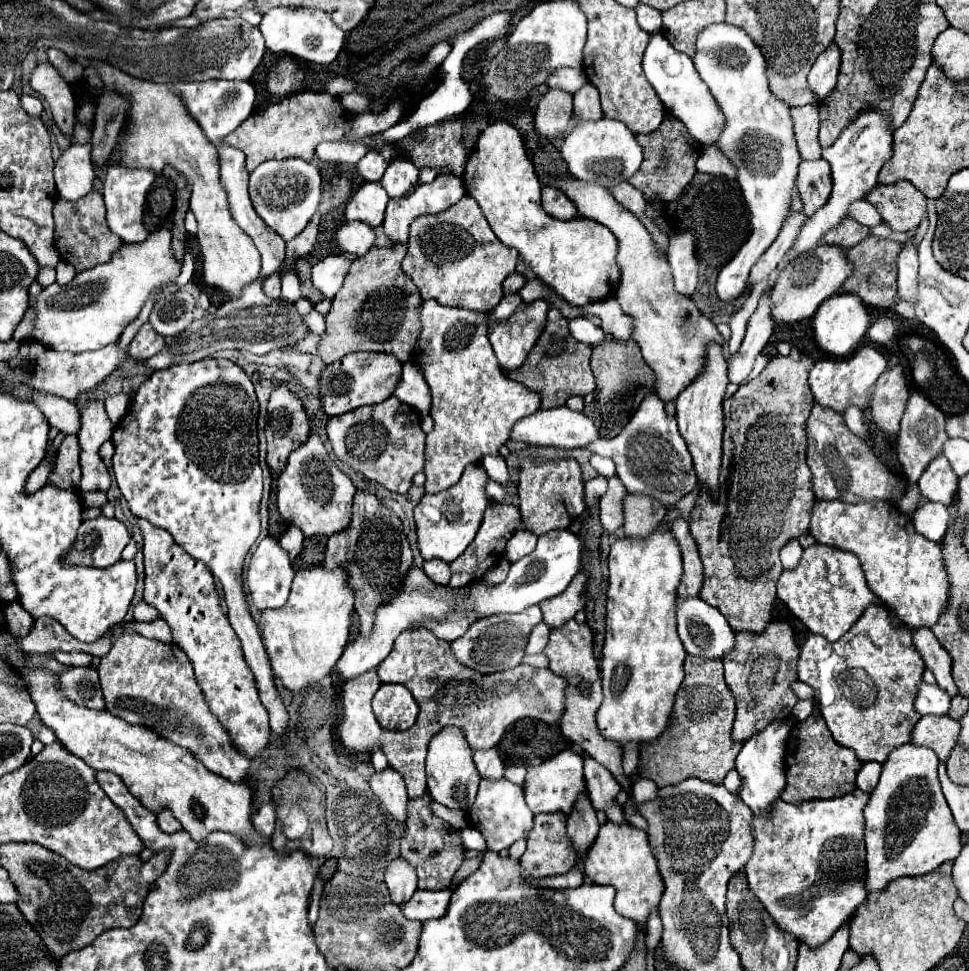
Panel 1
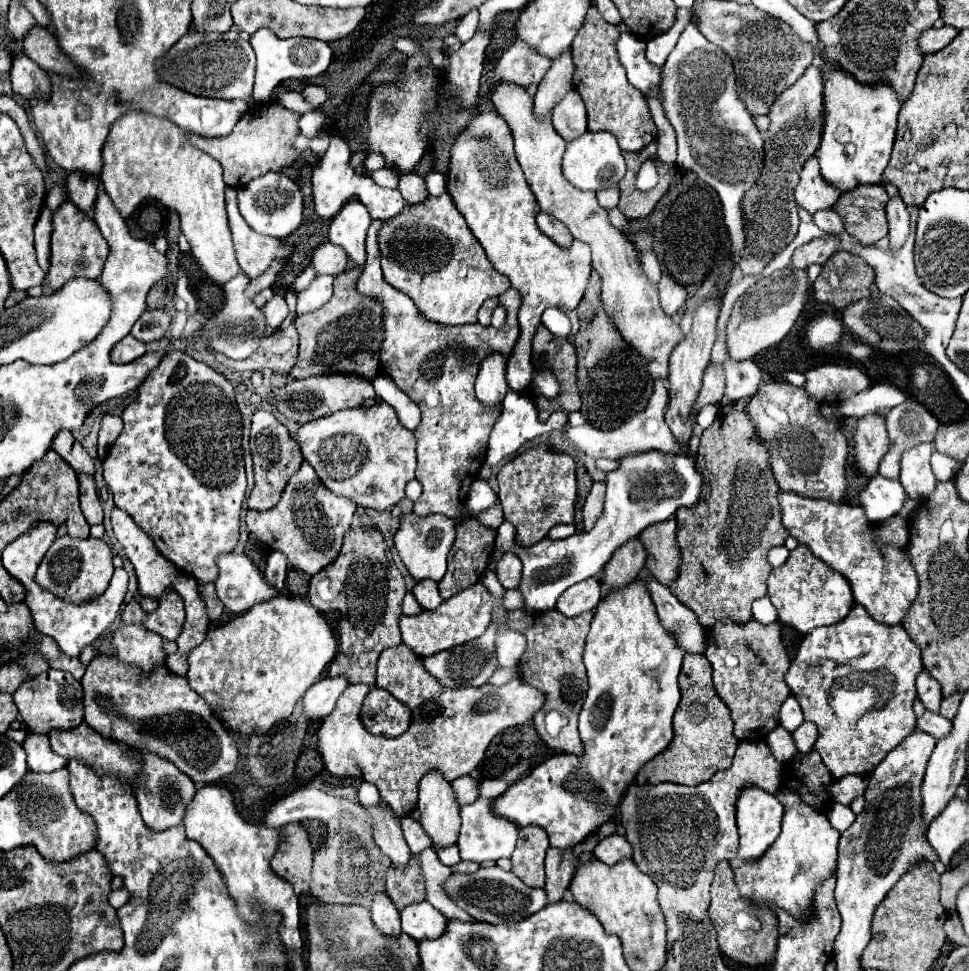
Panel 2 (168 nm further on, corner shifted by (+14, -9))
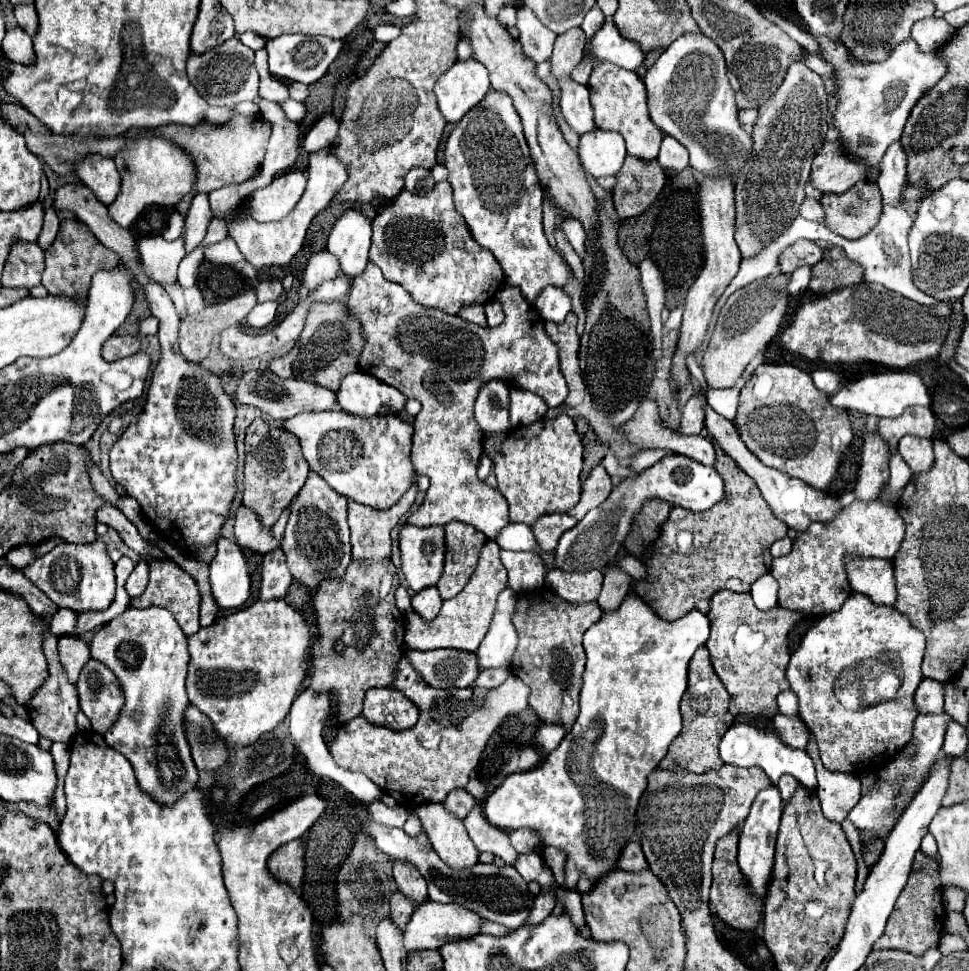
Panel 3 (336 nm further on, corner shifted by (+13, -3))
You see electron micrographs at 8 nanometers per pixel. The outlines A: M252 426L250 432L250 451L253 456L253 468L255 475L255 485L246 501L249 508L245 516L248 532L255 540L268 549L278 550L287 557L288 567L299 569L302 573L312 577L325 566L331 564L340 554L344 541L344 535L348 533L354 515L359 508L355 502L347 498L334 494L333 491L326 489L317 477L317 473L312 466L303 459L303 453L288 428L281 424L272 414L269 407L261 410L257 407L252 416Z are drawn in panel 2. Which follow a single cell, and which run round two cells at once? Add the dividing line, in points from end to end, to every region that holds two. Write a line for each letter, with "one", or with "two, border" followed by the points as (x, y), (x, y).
A: two, border (303, 460), (286, 482), (277, 503), (264, 510), (249, 509)

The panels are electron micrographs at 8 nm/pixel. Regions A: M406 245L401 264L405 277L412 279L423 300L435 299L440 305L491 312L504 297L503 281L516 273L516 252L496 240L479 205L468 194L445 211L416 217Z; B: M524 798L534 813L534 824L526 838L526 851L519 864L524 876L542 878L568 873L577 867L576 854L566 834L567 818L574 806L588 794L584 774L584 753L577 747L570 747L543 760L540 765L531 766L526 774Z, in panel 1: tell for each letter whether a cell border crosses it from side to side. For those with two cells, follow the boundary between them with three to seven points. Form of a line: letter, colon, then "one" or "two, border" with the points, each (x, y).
A: one
B: two, border (534, 815), (539, 812), (560, 811), (567, 816)

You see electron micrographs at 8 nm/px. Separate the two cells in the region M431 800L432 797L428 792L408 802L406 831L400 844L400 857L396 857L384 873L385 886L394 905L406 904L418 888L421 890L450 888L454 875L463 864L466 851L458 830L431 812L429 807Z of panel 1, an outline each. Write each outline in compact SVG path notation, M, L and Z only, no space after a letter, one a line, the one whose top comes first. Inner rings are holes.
M424 793L408 802L406 831L400 844L400 857L415 868L417 888L421 890L444 890L450 888L459 867L463 864L465 850L458 830L440 820L431 812L429 803L432 797Z
M396 857L388 865L388 869L384 873L384 882L390 893L392 904L397 906L410 901L418 889L415 868L412 868L411 864L402 860L402 857Z

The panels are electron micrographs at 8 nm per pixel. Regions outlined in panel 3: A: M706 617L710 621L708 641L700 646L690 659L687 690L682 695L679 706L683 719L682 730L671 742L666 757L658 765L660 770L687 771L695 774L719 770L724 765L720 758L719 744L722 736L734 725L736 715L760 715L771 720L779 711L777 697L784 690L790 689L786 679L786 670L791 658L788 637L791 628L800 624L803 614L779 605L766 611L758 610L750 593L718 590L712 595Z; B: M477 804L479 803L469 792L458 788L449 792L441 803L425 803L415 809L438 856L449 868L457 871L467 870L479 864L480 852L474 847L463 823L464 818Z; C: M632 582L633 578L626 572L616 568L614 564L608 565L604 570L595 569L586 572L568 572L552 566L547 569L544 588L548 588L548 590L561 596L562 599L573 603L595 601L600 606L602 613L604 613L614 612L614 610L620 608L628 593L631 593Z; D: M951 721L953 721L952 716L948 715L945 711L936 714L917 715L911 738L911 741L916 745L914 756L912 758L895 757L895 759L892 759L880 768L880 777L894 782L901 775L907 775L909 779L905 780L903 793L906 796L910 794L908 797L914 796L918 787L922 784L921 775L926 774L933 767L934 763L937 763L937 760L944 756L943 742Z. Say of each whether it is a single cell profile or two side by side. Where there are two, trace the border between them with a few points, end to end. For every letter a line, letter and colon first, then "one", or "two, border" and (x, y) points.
A: two, border (705, 644), (711, 666), (729, 695), (728, 709), (735, 716)
B: two, border (441, 802), (453, 815), (462, 821)
C: two, border (604, 570), (602, 572), (602, 584), (596, 600)
D: one

